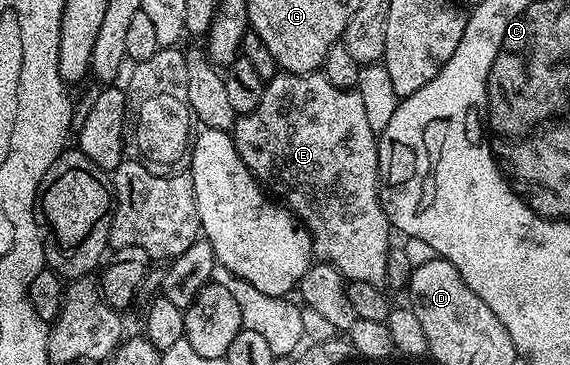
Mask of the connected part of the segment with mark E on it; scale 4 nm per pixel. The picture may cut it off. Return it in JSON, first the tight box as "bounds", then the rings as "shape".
{"bounds":[231,71,391,286],"shape":[[[321,71],[315,73],[278,72],[276,77],[266,80],[263,99],[259,99],[259,107],[255,107],[255,111],[238,116],[237,121],[233,124],[231,136],[237,148],[237,154],[243,159],[243,163],[247,163],[253,176],[270,194],[280,198],[285,208],[308,229],[309,237],[313,240],[313,255],[318,262],[333,265],[349,281],[362,281],[380,286],[386,284],[387,259],[391,248],[391,242],[389,242],[391,226],[381,206],[381,176],[379,175],[379,155],[377,154],[379,137],[378,134],[371,131],[370,125],[367,124],[367,114],[363,112],[363,95],[359,95],[356,88],[340,89],[335,87],[335,83],[331,83],[331,79],[327,79],[324,72]]]}

